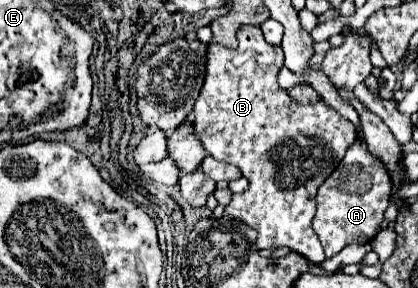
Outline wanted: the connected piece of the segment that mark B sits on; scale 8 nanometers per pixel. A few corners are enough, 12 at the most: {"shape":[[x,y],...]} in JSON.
{"shape":[[257,27],[209,45],[195,135],[249,179],[225,215],[323,263],[315,195],[355,127],[279,87]]}

